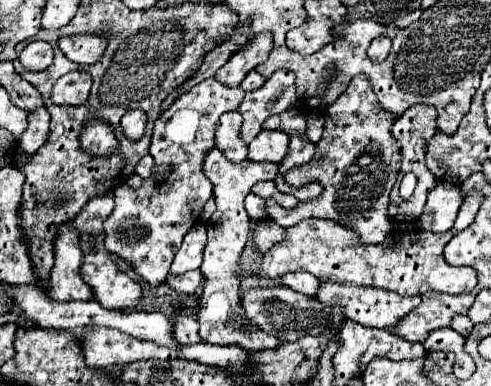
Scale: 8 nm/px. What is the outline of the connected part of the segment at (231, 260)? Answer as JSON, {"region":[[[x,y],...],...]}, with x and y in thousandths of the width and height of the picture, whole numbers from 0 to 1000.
{"region":[[[442,381],[422,391],[413,412],[413,448],[438,479],[442,547],[422,573],[422,635],[418,635],[413,687],[409,687],[409,707],[418,712],[422,733],[409,764],[401,832],[405,832],[409,878],[434,894],[479,889],[507,909],[536,909],[536,904],[556,904],[572,889],[564,873],[544,868],[540,858],[523,852],[503,832],[489,788],[487,707],[483,707],[487,661],[499,640],[503,604],[507,604],[507,557],[495,536],[495,516],[523,469],[544,469],[544,464],[556,469],[564,438],[568,433],[556,422],[515,422],[515,417],[470,422],[454,407],[454,396]]]}

